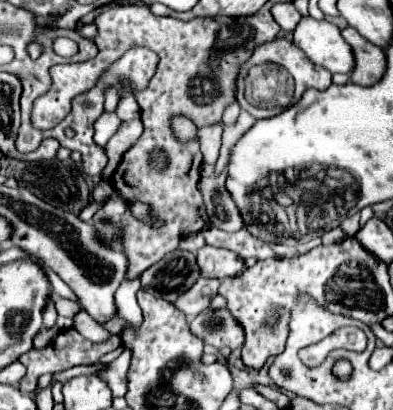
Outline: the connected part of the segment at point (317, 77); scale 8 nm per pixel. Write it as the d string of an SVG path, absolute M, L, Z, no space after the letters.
M276 38L272 42L256 46L248 64L256 66L256 64L264 64L264 62L280 64L282 68L286 68L292 74L294 84L296 84L292 102L298 102L302 92L308 88L326 90L332 84L332 80L330 80L332 74L326 68L312 64L306 58L306 54L302 54L302 50L298 50L288 38Z

